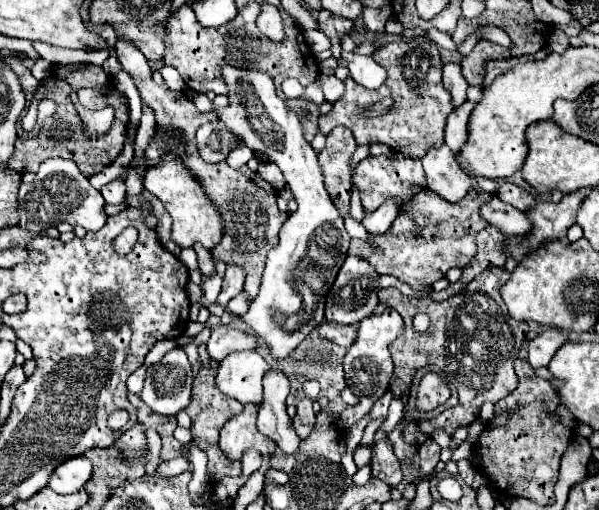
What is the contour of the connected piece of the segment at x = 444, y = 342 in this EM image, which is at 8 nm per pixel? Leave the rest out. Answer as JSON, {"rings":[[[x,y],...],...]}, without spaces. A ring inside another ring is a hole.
{"rings":[[[502,268],[484,270],[484,274],[464,286],[454,298],[448,298],[444,302],[434,302],[430,298],[410,298],[400,294],[396,288],[384,288],[378,292],[378,300],[394,308],[404,318],[406,326],[400,340],[394,340],[390,346],[390,354],[394,360],[390,392],[394,394],[394,398],[408,404],[412,378],[420,368],[428,364],[436,364],[444,372],[448,370],[450,382],[460,392],[460,404],[456,408],[450,408],[432,420],[420,420],[418,426],[424,434],[432,436],[436,430],[454,434],[460,426],[468,426],[478,418],[484,400],[498,402],[516,390],[518,382],[514,360],[518,358],[518,350],[528,332],[528,324],[514,320],[506,310],[500,288],[508,282],[508,278],[510,274]],[[420,312],[432,318],[432,324],[424,334],[416,334],[412,328],[412,318]]]}

